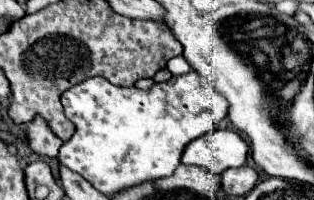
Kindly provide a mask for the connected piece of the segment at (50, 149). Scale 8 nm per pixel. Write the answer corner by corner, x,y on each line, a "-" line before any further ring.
36,117
22,127
24,127
24,135
26,135
26,141
28,141
30,149
36,155
46,155
46,157
56,157
58,155
58,149
62,147
62,141
52,133
52,129
48,129
48,123
44,123
42,117

